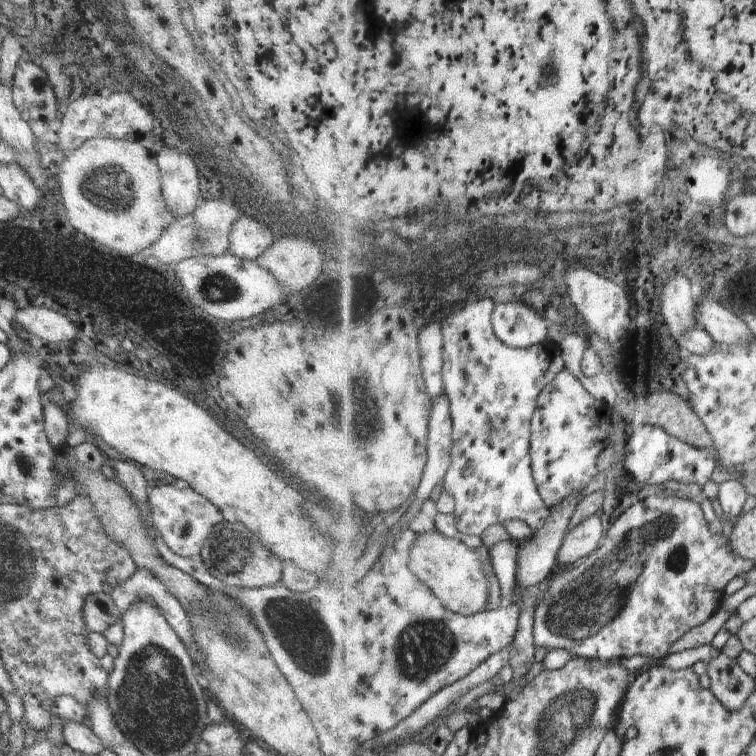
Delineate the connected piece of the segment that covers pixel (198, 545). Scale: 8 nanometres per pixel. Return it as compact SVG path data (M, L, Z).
M160 485L148 489L147 501L153 528L161 534L166 546L181 557L201 554L205 540L216 525L226 522L218 508L199 495L189 485L178 489L175 485Z

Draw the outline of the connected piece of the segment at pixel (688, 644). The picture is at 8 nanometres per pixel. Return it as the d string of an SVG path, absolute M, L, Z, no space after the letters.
M721 607L720 612L716 612L716 616L712 616L712 620L708 620L708 624L700 624L700 628L692 628L692 632L688 632L688 636L684 636L684 640L680 640L680 644L672 644L669 655L702 645L711 645L716 633L734 613L736 611L726 611Z

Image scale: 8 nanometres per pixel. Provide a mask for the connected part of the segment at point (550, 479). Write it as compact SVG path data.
M566 367L558 378L546 386L539 398L539 408L533 420L533 439L531 453L535 479L544 500L549 506L559 506L574 491L582 491L598 474L600 454L610 444L610 428L612 428L611 411L614 408L608 403L598 400L584 386L575 372Z

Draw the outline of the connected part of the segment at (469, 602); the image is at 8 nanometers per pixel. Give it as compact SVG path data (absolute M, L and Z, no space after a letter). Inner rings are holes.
M440 531L418 533L419 539L411 550L411 568L454 612L470 616L488 608L490 586L480 554L462 539L447 537Z

